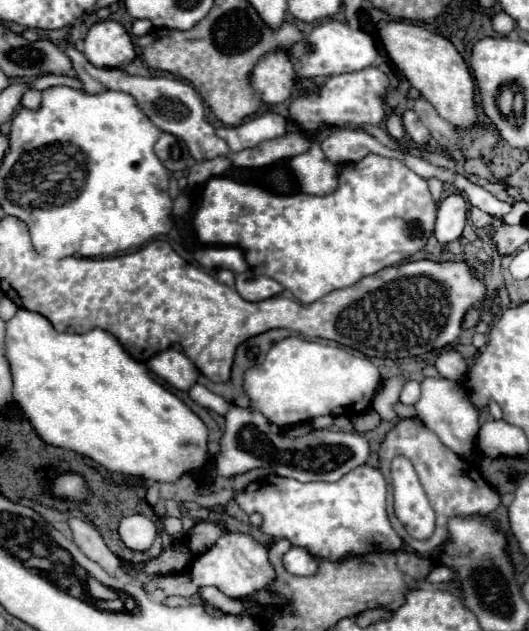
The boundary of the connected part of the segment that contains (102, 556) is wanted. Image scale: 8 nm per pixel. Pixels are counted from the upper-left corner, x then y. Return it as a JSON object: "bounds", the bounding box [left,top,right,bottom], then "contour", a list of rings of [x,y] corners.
{"bounds":[68,519,120,575],"contour":[[[68,519],[70,531],[72,531],[72,539],[74,543],[82,549],[82,553],[96,561],[104,571],[108,571],[110,575],[118,575],[120,573],[120,559],[106,547],[104,539],[100,537],[98,529],[84,519]]]}

